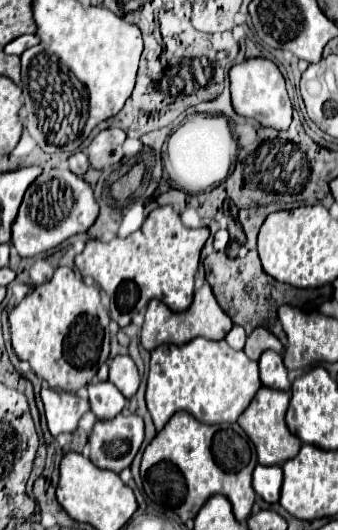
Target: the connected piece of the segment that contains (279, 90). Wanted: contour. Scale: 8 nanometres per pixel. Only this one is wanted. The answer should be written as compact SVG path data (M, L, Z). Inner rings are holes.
M251 57L245 59L239 65L233 65L229 71L231 77L231 99L233 99L233 109L243 115L243 117L253 117L265 127L275 127L275 129L287 129L291 123L291 101L285 89L285 79L279 71L279 67L265 59L265 57Z

